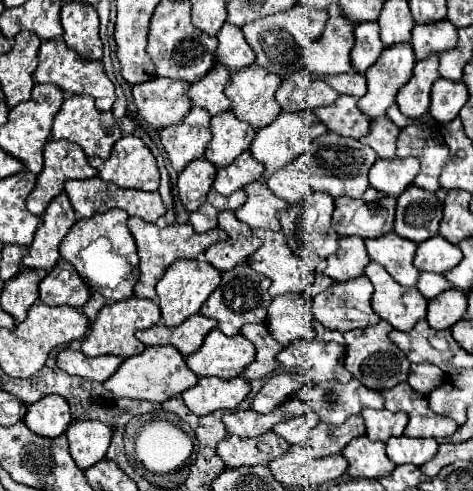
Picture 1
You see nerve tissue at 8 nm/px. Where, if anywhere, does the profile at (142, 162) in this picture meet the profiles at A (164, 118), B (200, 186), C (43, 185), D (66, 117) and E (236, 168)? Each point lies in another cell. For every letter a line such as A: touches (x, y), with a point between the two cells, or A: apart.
A: apart
B: apart
C: touches (91, 166)
D: touches (109, 154)
E: apart

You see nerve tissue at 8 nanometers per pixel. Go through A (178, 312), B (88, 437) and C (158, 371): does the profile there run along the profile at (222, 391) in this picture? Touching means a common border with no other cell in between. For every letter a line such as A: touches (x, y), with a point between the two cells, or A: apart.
A: apart
B: apart
C: touches (189, 387)

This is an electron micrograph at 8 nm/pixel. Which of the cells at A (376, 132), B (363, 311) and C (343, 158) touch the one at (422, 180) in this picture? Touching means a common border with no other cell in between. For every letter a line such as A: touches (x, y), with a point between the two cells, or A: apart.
A: touches (397, 142)
B: apart
C: apart

